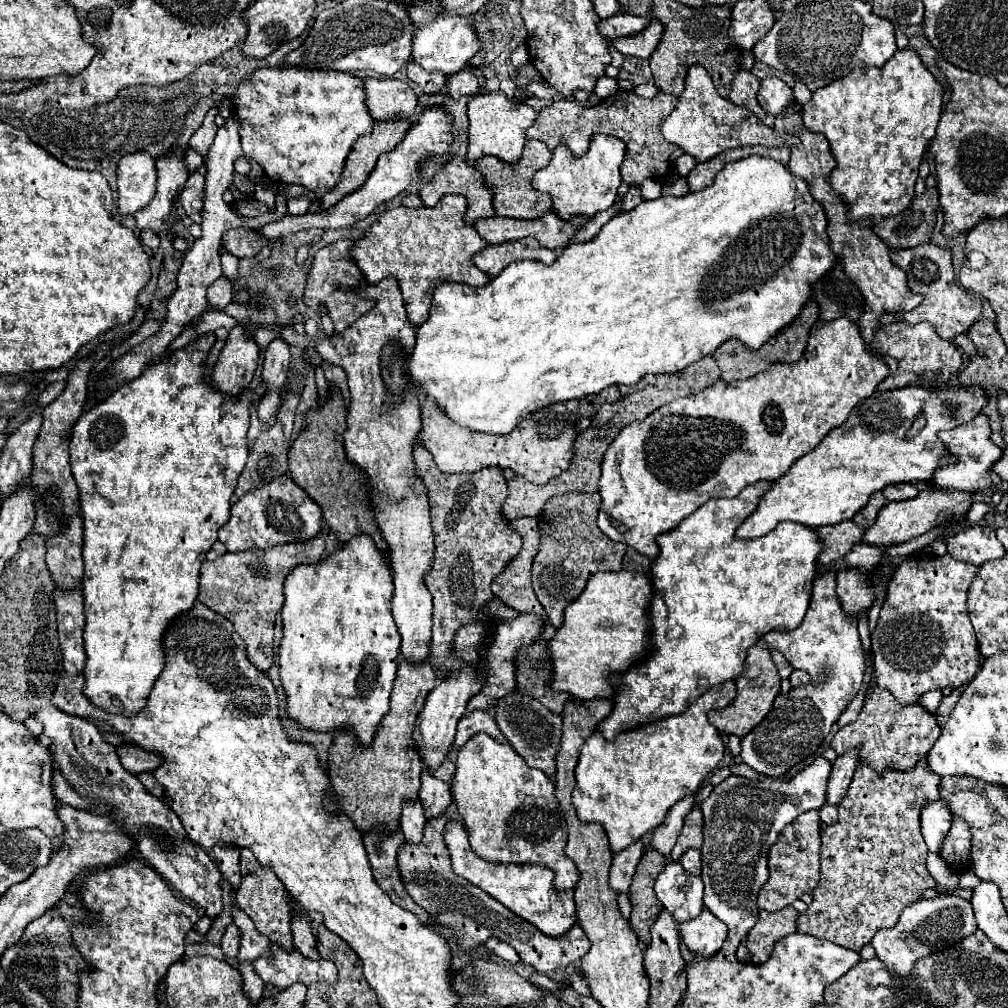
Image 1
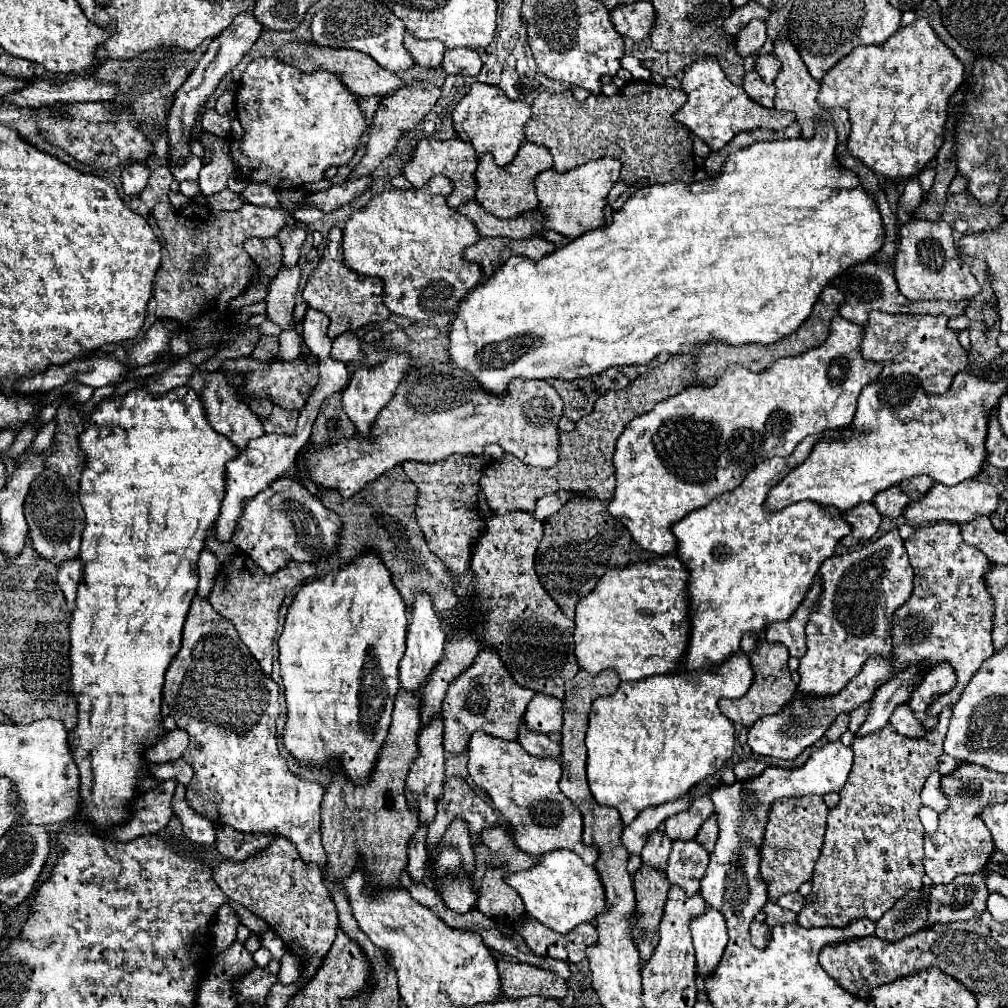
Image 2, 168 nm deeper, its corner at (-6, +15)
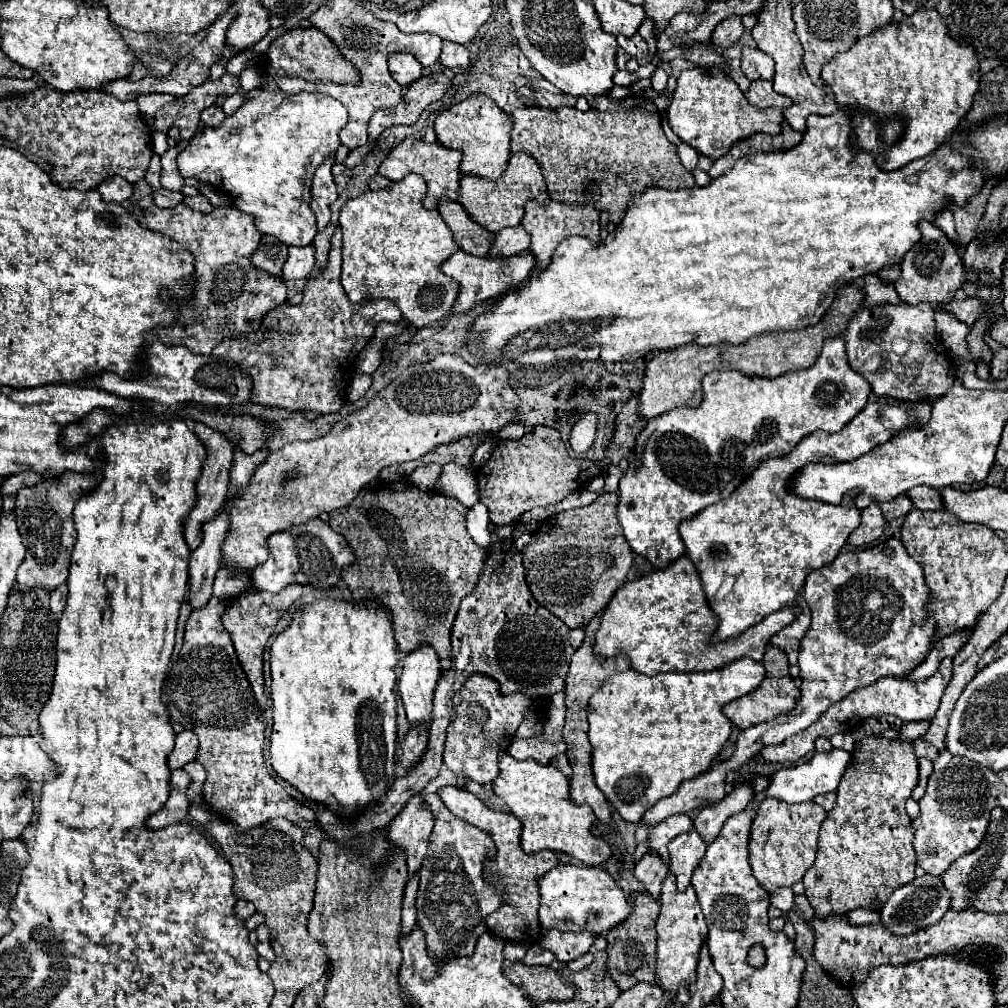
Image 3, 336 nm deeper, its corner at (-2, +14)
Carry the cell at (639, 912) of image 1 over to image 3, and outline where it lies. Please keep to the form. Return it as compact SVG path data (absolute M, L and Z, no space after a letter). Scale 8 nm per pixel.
M638 892L630 900L630 904L634 906L634 910L626 918L626 922L622 922L620 926L616 926L614 930L610 930L606 934L606 942L608 942L606 968L608 968L610 978L620 988L620 992L626 992L628 988L632 988L638 982L656 984L656 978L654 978L654 970L656 970L656 918L660 914L660 902L652 900L648 892Z

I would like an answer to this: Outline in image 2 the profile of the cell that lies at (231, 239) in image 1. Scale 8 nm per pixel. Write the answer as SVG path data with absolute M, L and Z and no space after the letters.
M250 239L244 245L246 253L254 259L254 263L260 267L260 281L258 285L262 285L268 293L268 285L272 281L272 277L280 271L280 259L282 259L282 247L278 245L276 239Z

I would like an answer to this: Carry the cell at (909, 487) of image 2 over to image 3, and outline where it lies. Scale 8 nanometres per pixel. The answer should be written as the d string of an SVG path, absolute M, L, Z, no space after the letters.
M916 486L914 490L908 490L908 498L918 510L944 510L940 490L934 490L930 486Z

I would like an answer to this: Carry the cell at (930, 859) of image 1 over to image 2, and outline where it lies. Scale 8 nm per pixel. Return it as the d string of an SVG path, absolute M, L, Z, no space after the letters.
M922 805L922 809L920 809L920 821L922 821L926 833L930 835L930 833L934 833L936 827L938 827L938 813L934 813L930 807L924 807L924 805Z

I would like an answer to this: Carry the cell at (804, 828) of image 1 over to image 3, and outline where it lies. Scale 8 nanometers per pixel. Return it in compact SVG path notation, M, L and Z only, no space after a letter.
M766 798L752 824L750 834L750 866L756 880L774 892L780 886L792 886L800 882L804 872L814 864L818 852L818 830L826 818L826 810L816 802L786 804L776 798Z

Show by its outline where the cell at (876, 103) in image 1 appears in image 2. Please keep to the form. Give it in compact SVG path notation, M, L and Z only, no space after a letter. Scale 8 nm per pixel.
M918 19L908 27L900 27L886 43L872 47L856 47L838 65L834 65L820 81L818 105L824 109L842 107L850 115L852 133L848 137L850 155L862 161L876 175L890 181L906 181L924 169L924 165L938 153L944 141L944 123L950 95L964 83L964 65L938 39L926 19Z

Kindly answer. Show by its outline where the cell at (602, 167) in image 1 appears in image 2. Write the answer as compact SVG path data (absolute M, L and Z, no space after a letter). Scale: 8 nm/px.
M602 157L596 161L588 161L572 171L558 173L556 169L546 169L536 177L536 195L540 199L540 209L548 217L544 221L546 229L554 229L568 237L578 237L586 231L598 229L604 225L602 209L606 205L606 197L612 185L620 177L622 161L614 157Z

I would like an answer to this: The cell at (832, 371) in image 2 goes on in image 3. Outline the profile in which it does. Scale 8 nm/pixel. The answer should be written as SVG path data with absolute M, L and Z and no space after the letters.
M840 336L824 342L822 354L808 370L786 372L778 378L748 378L736 370L710 372L702 378L702 404L698 408L674 408L658 418L652 418L636 440L634 452L640 464L628 464L620 478L618 520L630 548L652 562L656 568L666 568L676 558L684 556L684 542L678 534L682 520L696 516L710 504L728 498L756 466L768 458L778 458L794 450L794 446L816 430L840 432L870 398L870 384L848 366L844 340Z

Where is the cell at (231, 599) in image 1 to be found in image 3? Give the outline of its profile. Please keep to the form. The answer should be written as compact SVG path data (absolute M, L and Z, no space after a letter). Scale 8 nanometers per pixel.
M290 584L286 586L282 592L278 594L270 594L270 592L244 592L238 596L238 602L234 602L226 614L222 616L226 630L230 632L230 638L234 642L234 650L236 656L240 660L240 666L254 690L254 700L258 702L258 708L264 710L266 708L266 694L264 694L264 678L262 678L262 654L266 648L268 638L272 636L280 616L302 596L302 586L298 584Z

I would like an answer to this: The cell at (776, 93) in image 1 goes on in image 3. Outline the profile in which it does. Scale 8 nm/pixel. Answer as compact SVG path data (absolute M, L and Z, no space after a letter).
M742 46L742 72L750 82L754 80L772 80L774 78L774 60L758 48Z

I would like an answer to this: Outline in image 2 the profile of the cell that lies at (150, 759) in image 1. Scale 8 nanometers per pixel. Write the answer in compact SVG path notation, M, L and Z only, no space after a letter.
M182 729L166 731L156 745L146 749L144 759L148 763L164 763L164 761L176 761L182 757L184 749L188 747L188 735Z

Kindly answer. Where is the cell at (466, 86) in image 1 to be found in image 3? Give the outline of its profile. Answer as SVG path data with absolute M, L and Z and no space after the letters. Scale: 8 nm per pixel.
M444 42L442 46L442 54L440 54L440 64L448 70L452 70L454 74L462 74L470 68L470 58L468 58L468 50L462 44L454 44L454 42Z

